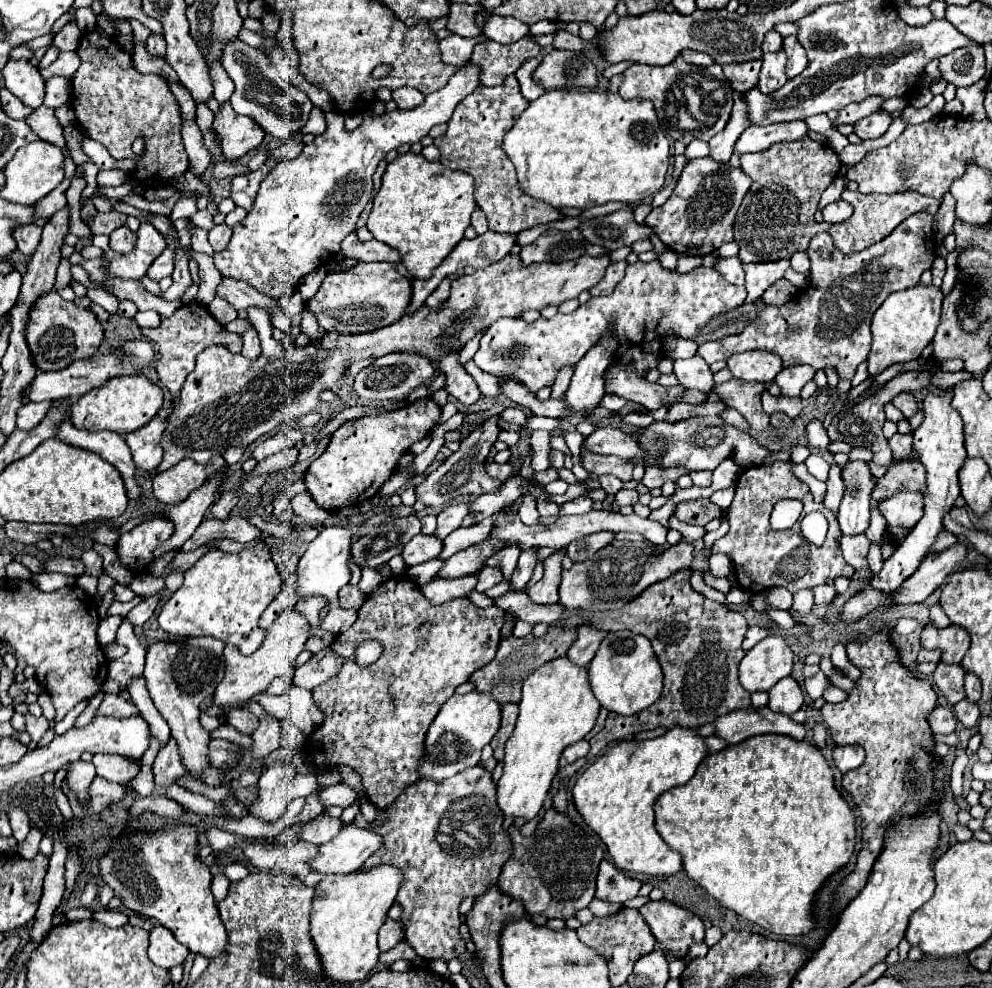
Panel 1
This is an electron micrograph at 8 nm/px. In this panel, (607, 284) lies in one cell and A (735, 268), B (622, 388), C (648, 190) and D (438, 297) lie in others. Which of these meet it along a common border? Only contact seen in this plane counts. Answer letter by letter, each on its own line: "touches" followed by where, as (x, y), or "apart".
A: apart
B: apart
C: apart
D: apart

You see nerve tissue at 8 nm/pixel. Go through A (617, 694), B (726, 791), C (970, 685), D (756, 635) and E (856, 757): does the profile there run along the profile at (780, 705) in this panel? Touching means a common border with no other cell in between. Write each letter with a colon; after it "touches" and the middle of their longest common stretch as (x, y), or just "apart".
A: apart
B: apart
C: apart
D: apart
E: apart

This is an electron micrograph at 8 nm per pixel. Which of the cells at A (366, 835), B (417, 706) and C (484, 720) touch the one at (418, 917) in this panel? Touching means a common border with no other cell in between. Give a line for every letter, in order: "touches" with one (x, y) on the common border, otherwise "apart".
A: touches (377, 849)
B: touches (401, 793)
C: touches (450, 776)

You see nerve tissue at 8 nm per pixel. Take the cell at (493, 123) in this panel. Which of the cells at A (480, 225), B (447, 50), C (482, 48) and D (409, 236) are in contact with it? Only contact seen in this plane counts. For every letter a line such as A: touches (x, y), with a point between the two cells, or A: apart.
A: touches (485, 216)
B: apart
C: touches (498, 84)
D: touches (468, 173)

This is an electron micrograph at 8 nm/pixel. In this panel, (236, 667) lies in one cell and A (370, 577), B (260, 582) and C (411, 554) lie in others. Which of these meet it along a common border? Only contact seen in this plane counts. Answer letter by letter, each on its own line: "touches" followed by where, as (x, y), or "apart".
A: apart
B: touches (253, 651)
C: apart

